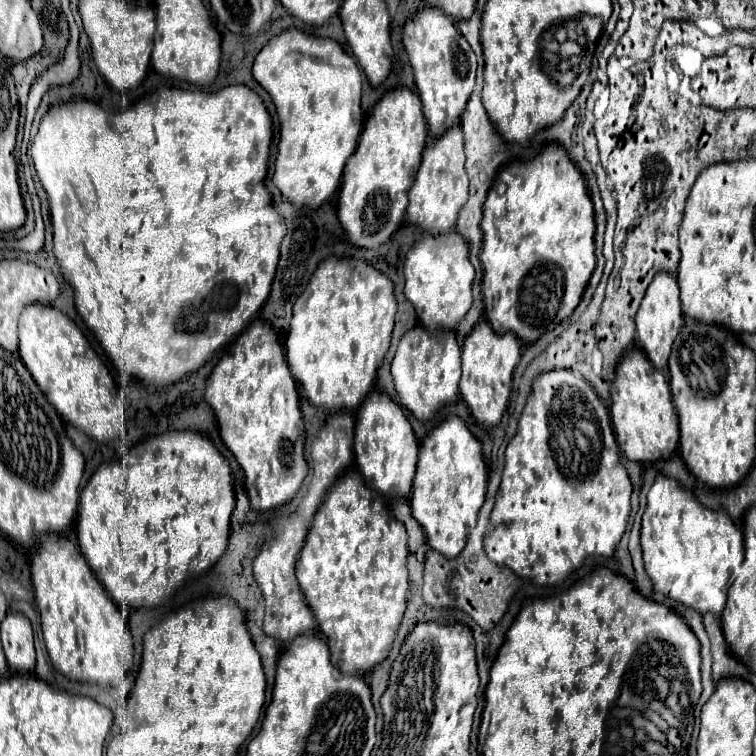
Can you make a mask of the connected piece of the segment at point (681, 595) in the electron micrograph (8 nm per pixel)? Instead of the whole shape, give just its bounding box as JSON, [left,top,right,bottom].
[641,474,745,616]

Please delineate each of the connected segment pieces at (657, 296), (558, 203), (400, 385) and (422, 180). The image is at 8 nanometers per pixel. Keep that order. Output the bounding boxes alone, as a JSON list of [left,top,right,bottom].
[[637,274,683,370],[481,146,595,344],[391,326,461,420],[407,126,469,234]]

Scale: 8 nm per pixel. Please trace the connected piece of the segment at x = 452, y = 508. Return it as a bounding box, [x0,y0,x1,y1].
[411,416,487,558]

